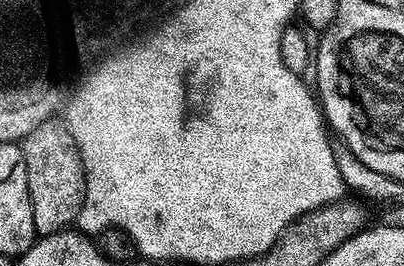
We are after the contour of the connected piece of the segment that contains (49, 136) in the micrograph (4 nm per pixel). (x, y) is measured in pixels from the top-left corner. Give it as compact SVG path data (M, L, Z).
M65 122L37 125L21 139L20 146L24 153L24 169L28 169L28 197L32 201L35 232L39 236L51 235L77 224L86 196L86 166Z

